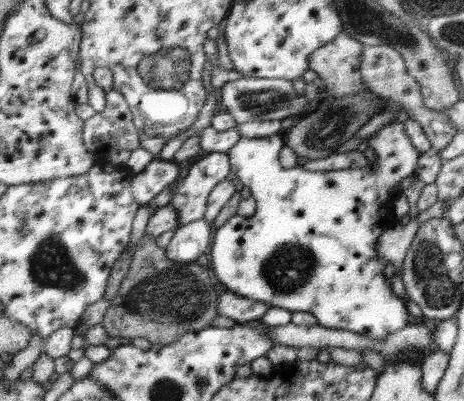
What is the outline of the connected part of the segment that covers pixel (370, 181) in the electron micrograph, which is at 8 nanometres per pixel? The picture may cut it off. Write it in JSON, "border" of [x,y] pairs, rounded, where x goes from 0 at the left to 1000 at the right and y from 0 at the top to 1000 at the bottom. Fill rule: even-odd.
{"border":[[[849,302],[836,312],[828,312],[810,332],[791,342],[791,364],[800,364],[813,384],[813,397],[800,404],[797,416],[761,419],[756,424],[713,424],[713,429],[688,426],[679,429],[649,419],[649,411],[640,411],[631,419],[606,419],[608,409],[601,409],[606,369],[614,359],[614,342],[610,332],[593,332],[573,342],[558,344],[528,344],[519,342],[515,352],[502,362],[498,374],[491,374],[494,394],[500,397],[500,416],[509,421],[511,439],[526,464],[534,464],[543,479],[545,494],[552,499],[552,524],[543,539],[524,541],[517,536],[498,539],[481,564],[474,564],[459,589],[459,608],[450,623],[453,658],[459,683],[485,708],[494,713],[494,723],[504,733],[524,738],[524,743],[537,743],[537,748],[550,748],[550,753],[563,753],[582,758],[584,766],[616,768],[631,778],[657,778],[672,788],[679,788],[683,805],[700,820],[741,820],[744,825],[756,825],[769,830],[769,835],[782,835],[782,840],[797,843],[800,848],[819,848],[819,843],[838,840],[873,820],[877,803],[881,803],[881,788],[877,788],[877,768],[869,758],[869,748],[860,748],[847,728],[843,728],[843,708],[838,698],[830,698],[825,688],[825,673],[830,673],[830,658],[834,651],[821,646],[821,638],[813,638],[808,631],[808,616],[813,594],[821,589],[821,581],[830,574],[830,549],[834,536],[843,529],[851,491],[841,479],[845,469],[858,469],[864,459],[864,449],[892,441],[894,421],[899,414],[899,399],[907,384],[905,377],[888,362],[881,334],[875,332],[871,309],[860,302]]]}

